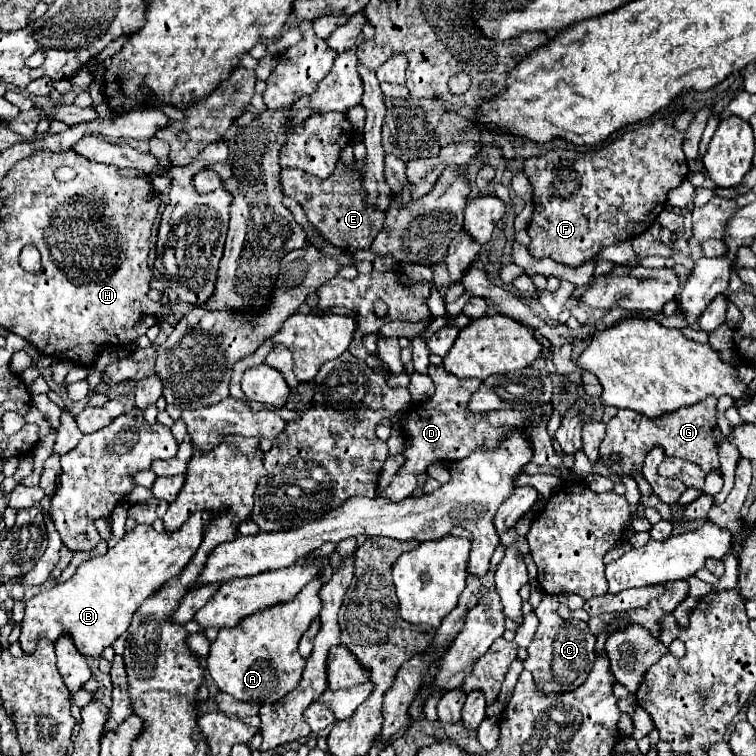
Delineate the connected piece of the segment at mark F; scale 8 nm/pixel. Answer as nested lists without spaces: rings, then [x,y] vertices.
[[[675,106],[671,114],[651,124],[637,124],[615,138],[611,144],[593,150],[551,150],[543,156],[527,158],[523,172],[533,186],[533,218],[527,226],[531,236],[529,252],[535,258],[551,258],[569,266],[579,266],[591,260],[601,248],[619,240],[635,238],[645,232],[667,204],[667,192],[675,188],[689,172],[683,156],[683,132],[675,128],[677,116],[683,114],[681,106]]]

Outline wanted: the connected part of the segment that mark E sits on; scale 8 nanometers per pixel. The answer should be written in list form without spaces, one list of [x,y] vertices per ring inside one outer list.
[[[338,160],[333,176],[321,180],[313,178],[313,174],[307,174],[303,170],[281,170],[281,186],[283,192],[293,196],[307,212],[311,224],[321,230],[321,234],[339,248],[345,248],[349,252],[367,250],[375,236],[383,230],[385,224],[385,212],[371,206],[367,202],[367,192],[363,188],[363,170],[349,168]]]

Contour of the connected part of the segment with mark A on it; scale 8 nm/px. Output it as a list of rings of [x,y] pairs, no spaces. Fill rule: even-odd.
[[[323,572],[317,574],[293,600],[255,612],[243,618],[235,628],[219,630],[207,656],[207,668],[221,692],[227,692],[241,702],[263,706],[281,700],[299,686],[305,658],[299,654],[297,644],[311,620],[321,612],[321,580]]]

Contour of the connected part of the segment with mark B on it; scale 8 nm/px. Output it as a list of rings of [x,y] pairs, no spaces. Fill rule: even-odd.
[[[195,512],[193,516],[189,516],[189,520],[177,530],[177,532],[157,532],[153,526],[145,526],[145,524],[137,524],[131,532],[127,532],[113,548],[107,550],[105,556],[99,558],[91,558],[87,562],[83,562],[75,576],[63,584],[53,586],[51,590],[39,592],[33,598],[27,600],[25,604],[25,618],[21,624],[21,638],[19,644],[23,648],[23,652],[33,652],[39,638],[49,638],[49,640],[57,640],[61,632],[67,632],[77,650],[85,656],[101,656],[101,652],[111,646],[119,636],[125,636],[131,618],[137,610],[137,606],[141,606],[147,598],[155,596],[157,590],[161,590],[161,586],[165,586],[165,582],[169,582],[171,578],[175,578],[177,574],[183,572],[183,568],[191,562],[193,554],[197,552],[199,544],[203,542],[203,534],[205,534],[205,526],[215,518],[215,512]],[[33,600],[41,600],[41,626],[35,626],[35,618],[33,616],[33,626],[31,626],[31,610],[33,610]]]

